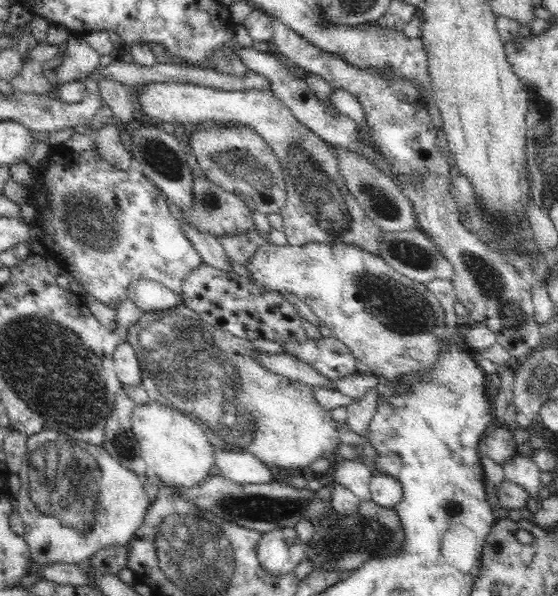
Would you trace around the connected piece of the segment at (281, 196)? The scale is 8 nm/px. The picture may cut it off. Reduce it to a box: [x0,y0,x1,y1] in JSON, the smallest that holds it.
[190,124,287,215]

